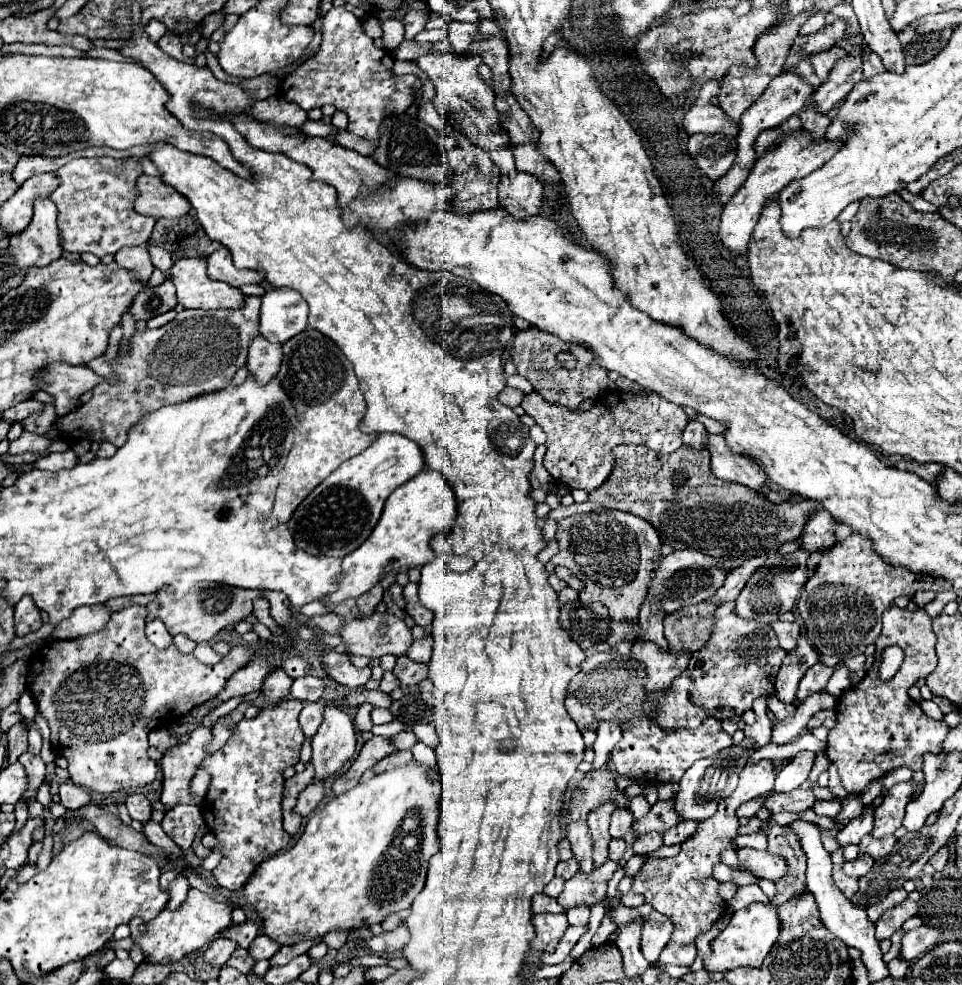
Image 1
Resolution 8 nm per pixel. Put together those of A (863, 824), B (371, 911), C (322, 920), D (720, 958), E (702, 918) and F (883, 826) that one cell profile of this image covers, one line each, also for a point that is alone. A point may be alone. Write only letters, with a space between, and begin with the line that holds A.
A
B C
D
E
F

